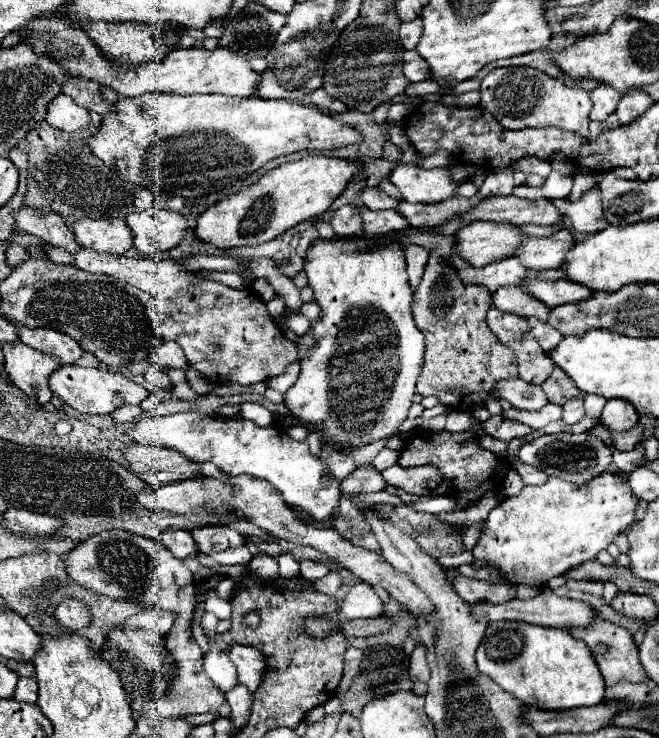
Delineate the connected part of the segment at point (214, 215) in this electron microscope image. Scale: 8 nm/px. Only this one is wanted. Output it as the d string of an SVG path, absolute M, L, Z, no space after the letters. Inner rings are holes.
M309 155L293 163L283 163L259 177L253 185L243 187L241 191L209 205L209 209L199 215L195 233L201 241L209 241L219 249L271 241L289 227L325 213L331 203L343 193L351 177L361 171L363 163L359 161L323 155Z

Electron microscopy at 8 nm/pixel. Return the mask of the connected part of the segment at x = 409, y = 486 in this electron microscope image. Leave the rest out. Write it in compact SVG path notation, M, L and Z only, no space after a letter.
M393 465L381 471L387 485L395 485L409 495L429 495L443 481L441 471L435 465L419 465L419 467L401 467Z

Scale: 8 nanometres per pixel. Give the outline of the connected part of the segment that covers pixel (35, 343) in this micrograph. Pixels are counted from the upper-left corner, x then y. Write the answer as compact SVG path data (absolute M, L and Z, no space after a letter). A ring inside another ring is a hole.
M15 321L11 325L15 327L19 339L25 345L29 345L31 349L37 349L41 353L59 357L63 365L75 363L83 355L81 345L75 339L71 339L69 335L65 335L65 333L59 333L59 331L53 331L53 329L43 329L43 327L29 329L29 327L19 325Z

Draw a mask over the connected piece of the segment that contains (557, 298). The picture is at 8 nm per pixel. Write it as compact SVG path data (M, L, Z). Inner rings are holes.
M521 281L525 291L529 291L533 297L543 301L549 307L559 307L565 303L579 303L589 297L593 297L591 289L585 289L585 285L577 285L573 281Z

